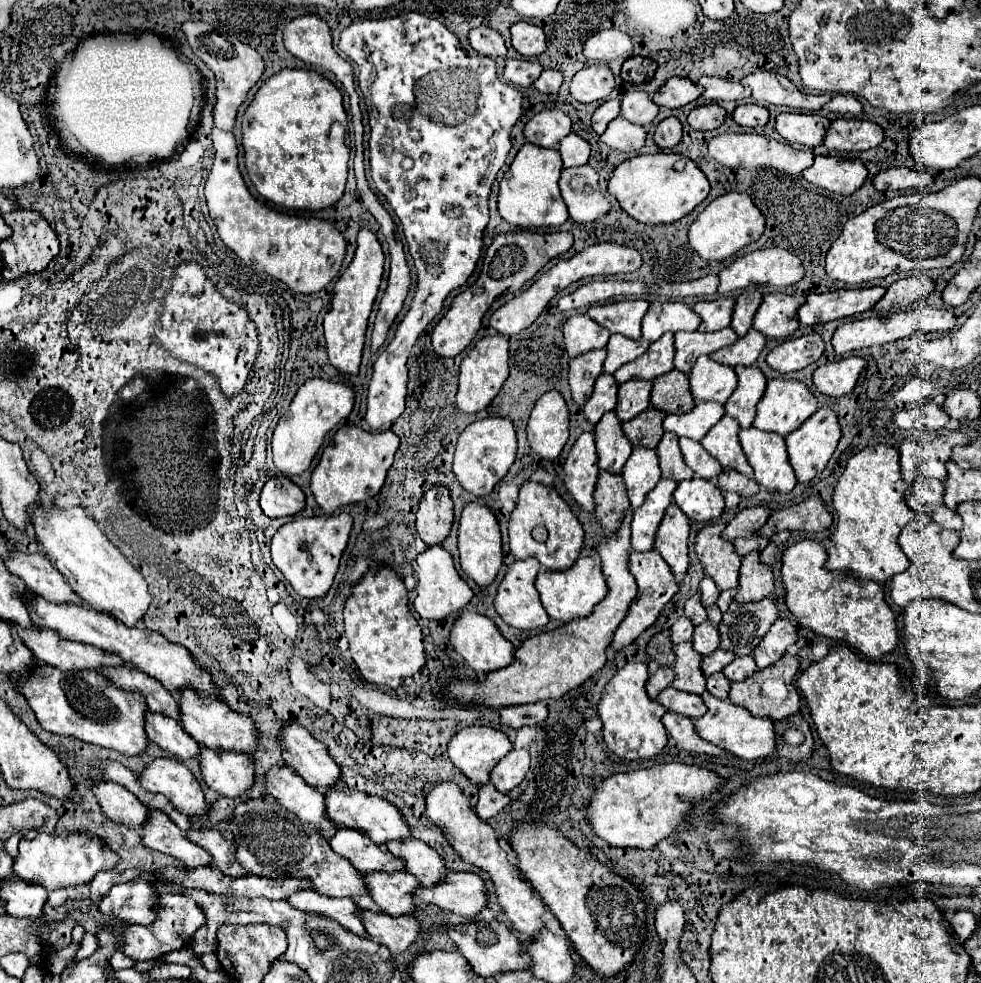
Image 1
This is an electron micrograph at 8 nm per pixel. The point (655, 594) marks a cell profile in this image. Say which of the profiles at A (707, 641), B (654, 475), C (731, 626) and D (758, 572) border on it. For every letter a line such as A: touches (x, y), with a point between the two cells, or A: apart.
A: apart
B: apart
C: apart
D: apart

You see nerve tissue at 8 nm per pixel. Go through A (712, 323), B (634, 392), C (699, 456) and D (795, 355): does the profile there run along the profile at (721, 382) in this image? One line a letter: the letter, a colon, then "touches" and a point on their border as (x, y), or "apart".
A: apart
B: apart
C: apart
D: apart

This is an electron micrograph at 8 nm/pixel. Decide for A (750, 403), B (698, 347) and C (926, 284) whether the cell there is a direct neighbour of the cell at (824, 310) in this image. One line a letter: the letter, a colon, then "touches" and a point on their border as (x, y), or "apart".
A: apart
B: apart
C: touches (881, 298)

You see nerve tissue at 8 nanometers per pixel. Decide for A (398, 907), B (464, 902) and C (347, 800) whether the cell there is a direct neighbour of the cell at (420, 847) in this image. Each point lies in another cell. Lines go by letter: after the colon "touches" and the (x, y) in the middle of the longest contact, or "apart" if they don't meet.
A: touches (412, 876)
B: touches (435, 884)
C: touches (396, 839)

